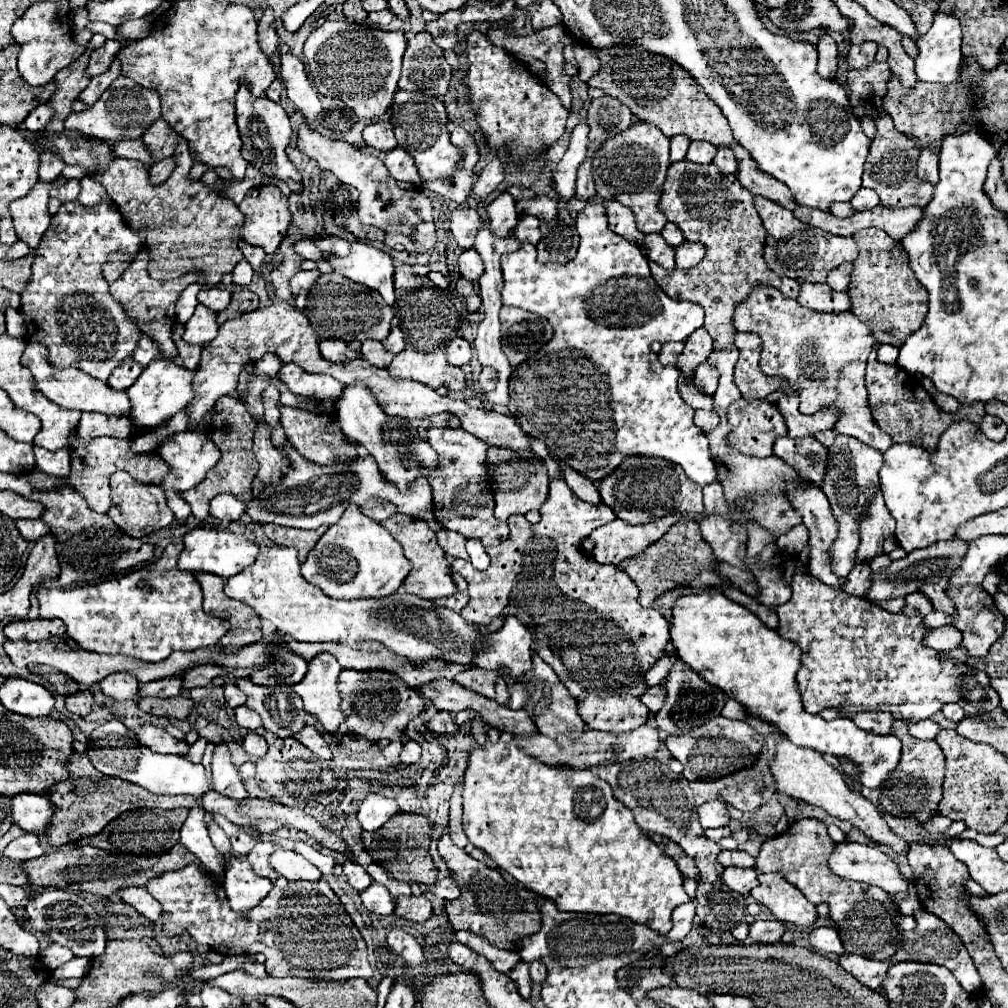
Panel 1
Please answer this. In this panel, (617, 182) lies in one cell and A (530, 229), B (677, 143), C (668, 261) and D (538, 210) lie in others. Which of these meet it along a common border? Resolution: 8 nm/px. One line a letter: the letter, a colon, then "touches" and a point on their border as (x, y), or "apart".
A: apart
B: touches (669, 150)
C: touches (654, 232)
D: apart

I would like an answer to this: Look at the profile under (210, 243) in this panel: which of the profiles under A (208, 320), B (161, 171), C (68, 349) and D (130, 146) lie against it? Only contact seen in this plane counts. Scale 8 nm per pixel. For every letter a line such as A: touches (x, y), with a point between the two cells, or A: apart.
A: apart
B: touches (167, 178)
C: touches (126, 222)
D: touches (134, 159)

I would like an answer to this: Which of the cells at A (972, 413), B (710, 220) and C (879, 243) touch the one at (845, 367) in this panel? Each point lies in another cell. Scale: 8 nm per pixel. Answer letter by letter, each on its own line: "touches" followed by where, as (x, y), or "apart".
A: touches (867, 399)
B: touches (750, 294)
C: touches (864, 324)

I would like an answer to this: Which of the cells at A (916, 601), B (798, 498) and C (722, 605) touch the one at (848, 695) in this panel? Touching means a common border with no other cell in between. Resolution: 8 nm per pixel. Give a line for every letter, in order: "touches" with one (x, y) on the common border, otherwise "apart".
A: touches (911, 615)
B: touches (818, 579)
C: touches (797, 672)

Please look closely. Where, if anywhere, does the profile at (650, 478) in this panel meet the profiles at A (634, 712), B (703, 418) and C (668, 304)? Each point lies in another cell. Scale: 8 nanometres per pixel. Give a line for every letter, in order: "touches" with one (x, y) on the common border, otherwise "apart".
A: touches (610, 508)
B: apart
C: touches (654, 456)

